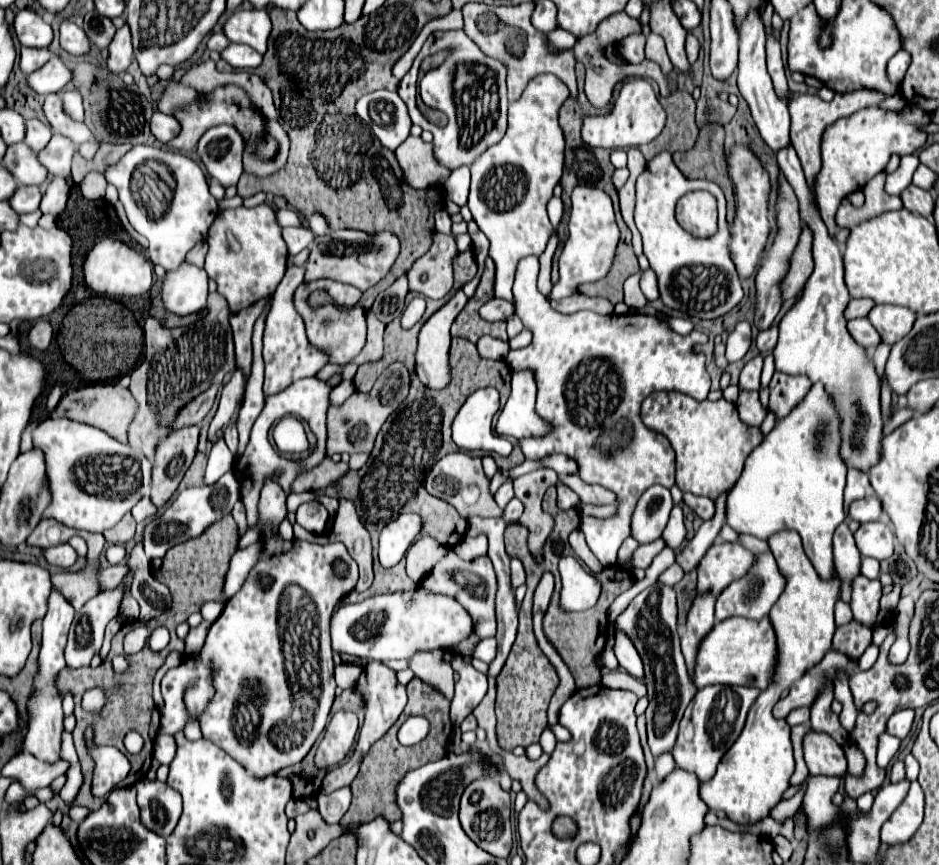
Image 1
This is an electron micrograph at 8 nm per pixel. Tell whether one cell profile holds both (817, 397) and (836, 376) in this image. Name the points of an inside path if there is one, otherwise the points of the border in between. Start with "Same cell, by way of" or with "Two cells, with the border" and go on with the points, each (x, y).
Two cells, with the border (813, 384), (817, 382), (823, 383), (826, 391), (835, 401), (835, 406), (838, 408), (839, 416), (841, 417), (841, 456), (846, 462), (847, 468)

